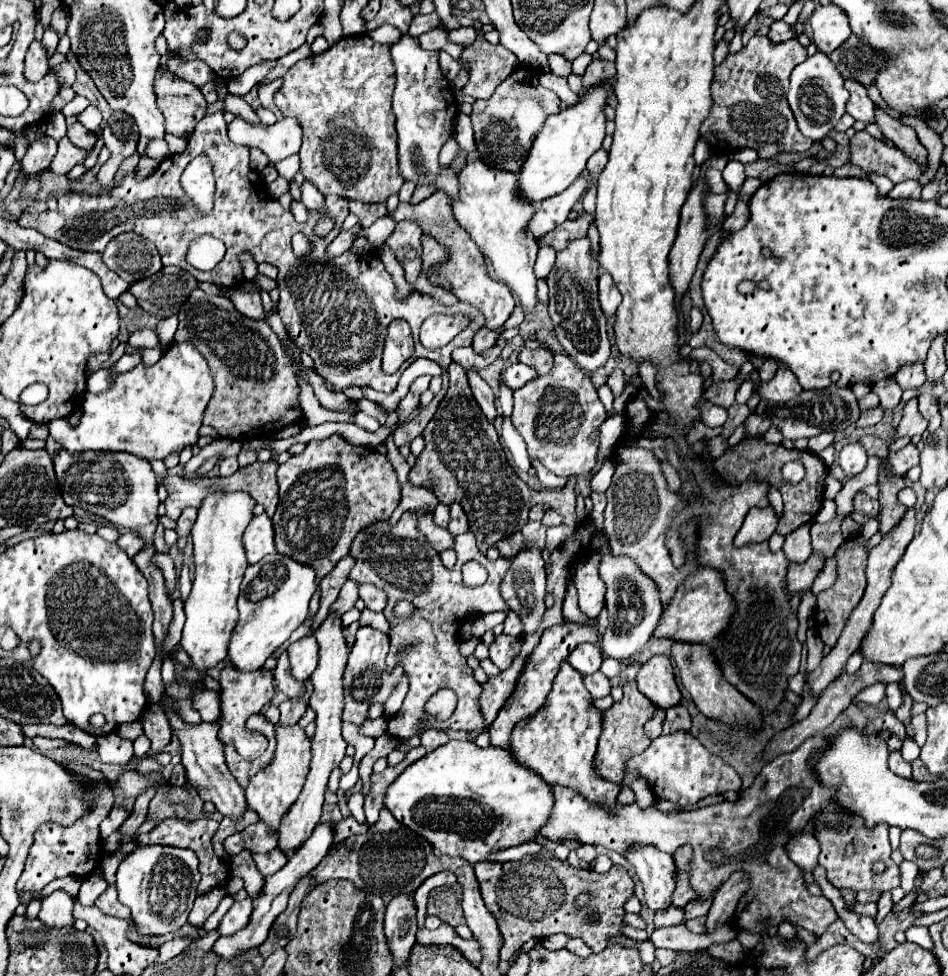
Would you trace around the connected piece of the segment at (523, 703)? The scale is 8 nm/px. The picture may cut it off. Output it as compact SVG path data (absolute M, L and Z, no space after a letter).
M591 620L591 624L585 624L585 626L579 626L573 622L563 622L563 624L553 626L553 628L543 632L539 646L535 648L535 652L527 660L527 666L525 666L519 682L517 682L515 692L511 694L507 704L499 710L495 722L489 728L489 736L491 736L493 746L505 748L511 752L511 732L513 732L515 724L529 720L529 716L535 714L545 704L545 698L551 692L553 680L555 680L561 664L567 660L567 656L573 652L573 648L583 644L583 642L593 642L593 644L597 642L597 620Z

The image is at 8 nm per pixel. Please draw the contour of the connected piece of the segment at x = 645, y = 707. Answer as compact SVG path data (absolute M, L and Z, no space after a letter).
M623 682L623 698L619 702L615 702L609 710L603 712L601 716L601 736L599 736L599 746L597 746L597 754L595 754L595 772L597 776L601 776L603 780L609 780L613 784L621 784L623 776L625 776L625 762L643 752L651 740L649 736L643 732L645 722L653 716L655 712L655 704L651 700L647 700L639 688L637 682Z

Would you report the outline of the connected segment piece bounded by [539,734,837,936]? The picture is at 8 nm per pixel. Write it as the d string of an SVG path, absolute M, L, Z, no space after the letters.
M829 734L807 738L791 754L767 762L753 786L745 790L737 802L721 802L699 810L661 812L653 806L641 808L637 804L591 804L579 792L555 784L551 786L555 804L547 826L539 830L539 836L555 842L575 840L581 844L603 846L621 856L631 848L644 845L654 845L673 854L679 846L689 844L695 850L691 862L691 886L697 890L699 898L713 896L713 890L729 880L729 876L739 868L751 874L753 884L735 910L737 928L757 934L761 928L769 930L779 926L783 920L789 920L815 936L821 936L837 918L837 912L825 896L811 896L807 892L801 870L789 860L785 844L789 834L805 830L811 816L815 816L815 812L833 796L833 788L823 788L811 766L811 758L823 752L829 742Z

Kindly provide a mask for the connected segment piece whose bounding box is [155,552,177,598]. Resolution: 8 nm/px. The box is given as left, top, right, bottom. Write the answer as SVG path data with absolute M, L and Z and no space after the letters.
M155 552L155 566L163 572L163 578L167 584L167 594L173 598L173 592L177 588L177 572L175 572L173 558L167 552Z

